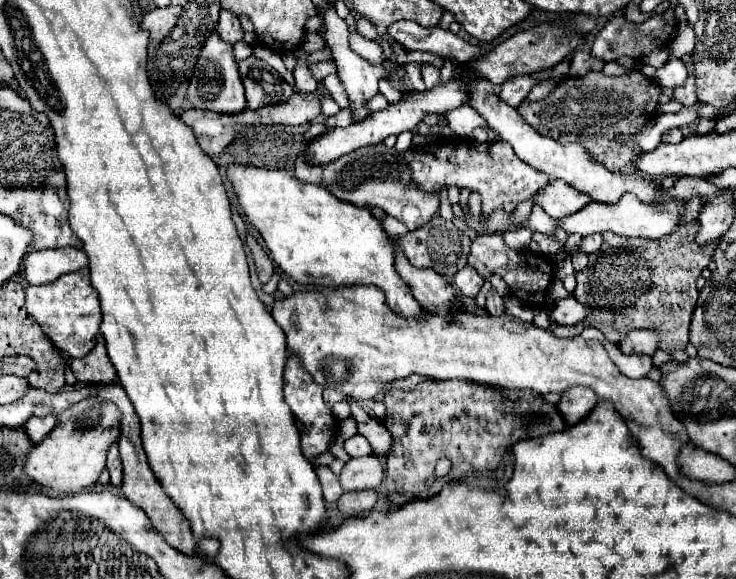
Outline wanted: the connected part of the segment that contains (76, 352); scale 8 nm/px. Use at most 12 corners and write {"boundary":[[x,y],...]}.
{"boundary":[[87,269],[25,289],[27,311],[67,357],[101,325]]}

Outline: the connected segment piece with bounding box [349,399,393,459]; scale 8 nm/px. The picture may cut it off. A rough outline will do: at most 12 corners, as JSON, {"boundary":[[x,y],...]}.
{"boundary":[[353,399],[351,417],[373,453],[387,459],[393,435],[383,421],[369,417]]}

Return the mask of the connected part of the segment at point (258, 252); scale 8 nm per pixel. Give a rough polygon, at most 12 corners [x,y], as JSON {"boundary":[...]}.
{"boundary":[[247,233],[245,243],[253,253],[259,281],[267,283],[273,263],[261,245]]}

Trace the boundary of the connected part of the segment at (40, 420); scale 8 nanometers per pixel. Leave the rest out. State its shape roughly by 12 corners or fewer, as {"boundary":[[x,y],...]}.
{"boundary":[[57,413],[31,417],[25,423],[29,441],[35,445],[57,425]]}

